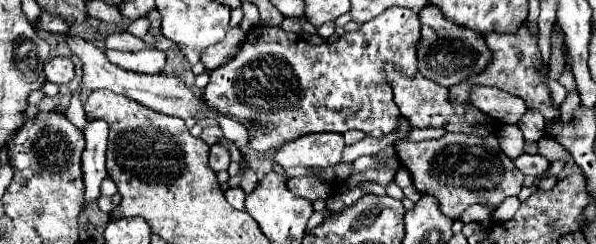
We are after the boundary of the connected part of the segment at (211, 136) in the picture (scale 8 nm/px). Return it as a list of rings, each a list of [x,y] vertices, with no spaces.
[[[220,126],[204,128],[204,130],[202,130],[202,134],[200,134],[200,138],[212,146],[212,144],[216,144],[216,142],[222,138],[222,130],[220,130]]]

